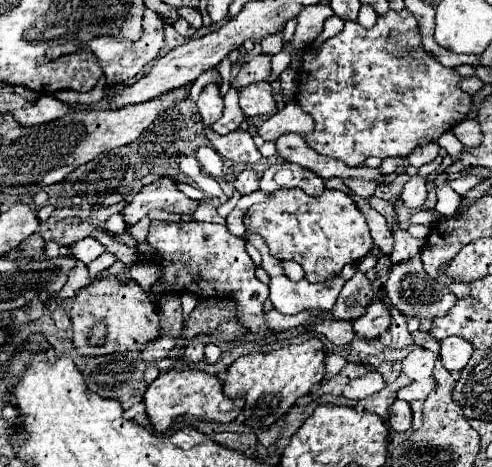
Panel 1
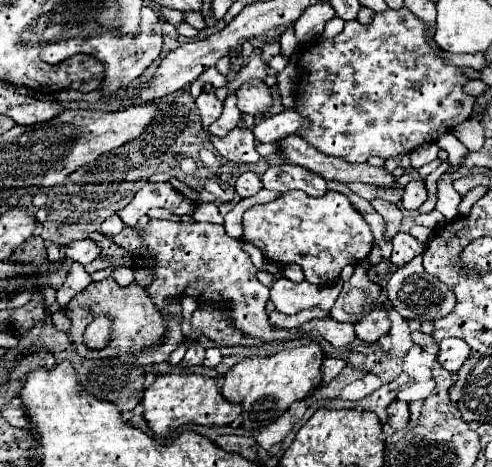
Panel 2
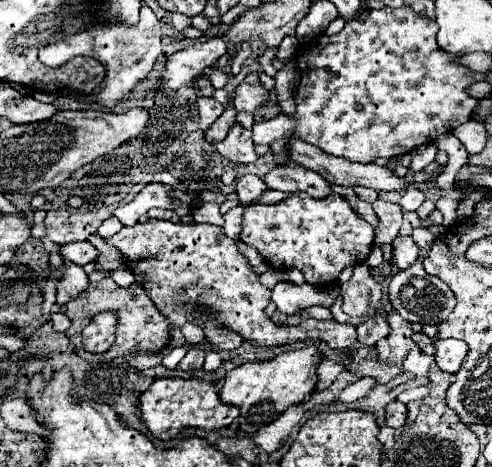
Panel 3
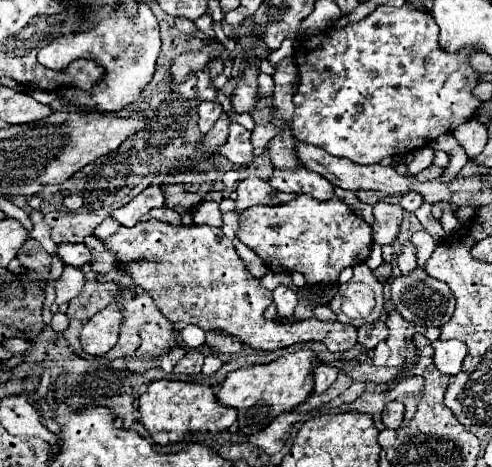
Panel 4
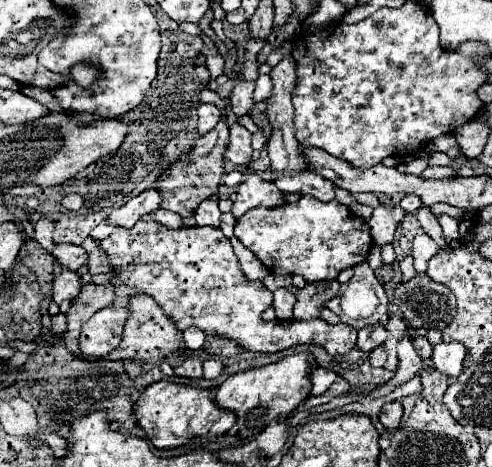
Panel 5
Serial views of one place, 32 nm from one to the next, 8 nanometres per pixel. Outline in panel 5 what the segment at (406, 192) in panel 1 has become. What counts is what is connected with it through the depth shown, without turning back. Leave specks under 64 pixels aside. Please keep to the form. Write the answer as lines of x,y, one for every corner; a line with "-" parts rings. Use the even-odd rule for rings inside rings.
408,194
408,196
404,196
402,200
400,200
400,208
404,210
404,212
414,212
414,210
418,210
422,206
422,202
420,202
420,198
418,196
414,196
414,194

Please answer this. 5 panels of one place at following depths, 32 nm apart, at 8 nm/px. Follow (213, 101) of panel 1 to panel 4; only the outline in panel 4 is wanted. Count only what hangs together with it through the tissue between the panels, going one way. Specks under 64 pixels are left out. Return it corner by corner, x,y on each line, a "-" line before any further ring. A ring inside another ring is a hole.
200,102
198,116
198,128
202,134
206,134
212,128
212,124
222,116
222,106
218,102

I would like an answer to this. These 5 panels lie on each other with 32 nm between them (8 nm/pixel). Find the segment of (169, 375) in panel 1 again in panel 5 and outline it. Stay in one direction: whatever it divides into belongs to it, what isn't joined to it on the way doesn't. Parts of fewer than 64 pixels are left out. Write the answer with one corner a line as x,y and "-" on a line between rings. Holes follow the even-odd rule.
160,380
150,384
138,398
136,422
158,450
172,450
186,446
192,438
214,440
216,436
226,434
234,426
236,416
230,410
220,410
210,398
210,390

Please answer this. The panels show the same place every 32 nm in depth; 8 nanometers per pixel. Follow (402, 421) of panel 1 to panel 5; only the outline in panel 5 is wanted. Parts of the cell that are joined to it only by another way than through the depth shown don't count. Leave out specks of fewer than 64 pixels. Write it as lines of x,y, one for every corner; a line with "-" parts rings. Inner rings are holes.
388,402
388,404
384,404
384,408
380,412
380,422
388,430
398,428
400,422
402,422
402,404
400,402

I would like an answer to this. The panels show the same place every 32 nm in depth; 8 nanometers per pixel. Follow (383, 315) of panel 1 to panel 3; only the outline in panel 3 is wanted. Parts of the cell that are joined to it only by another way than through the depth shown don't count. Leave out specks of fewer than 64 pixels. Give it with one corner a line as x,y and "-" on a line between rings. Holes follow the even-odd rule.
374,316
374,318
366,320
364,324
360,324
356,330
358,330
358,342
364,346
376,346
378,340
382,340
390,334
390,328
388,328
388,322
384,316

